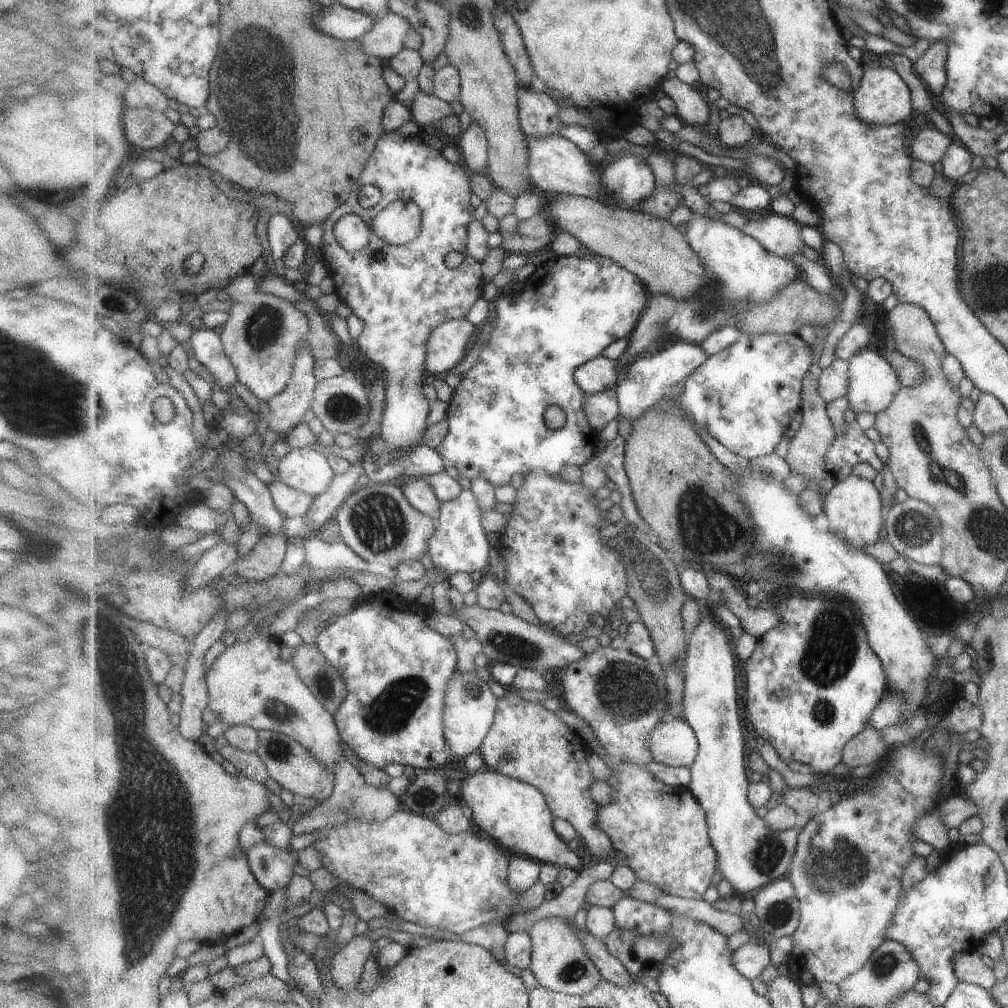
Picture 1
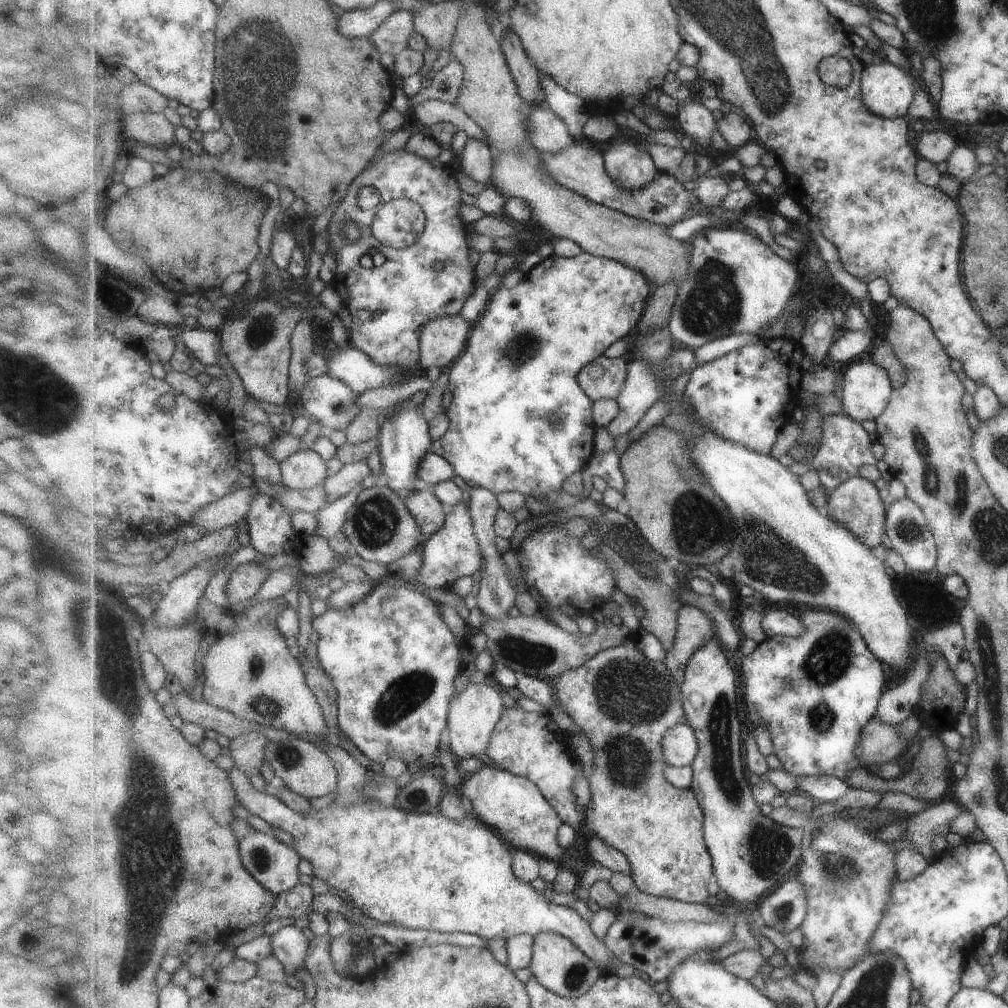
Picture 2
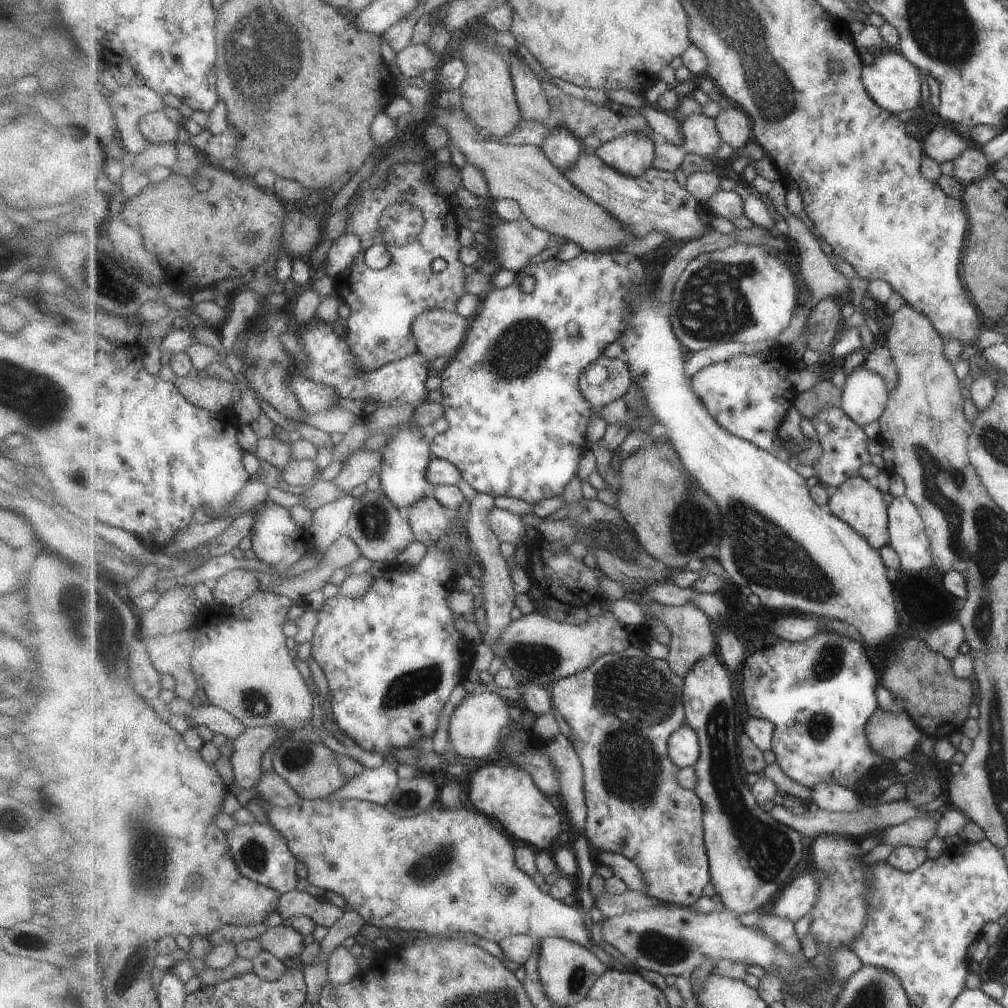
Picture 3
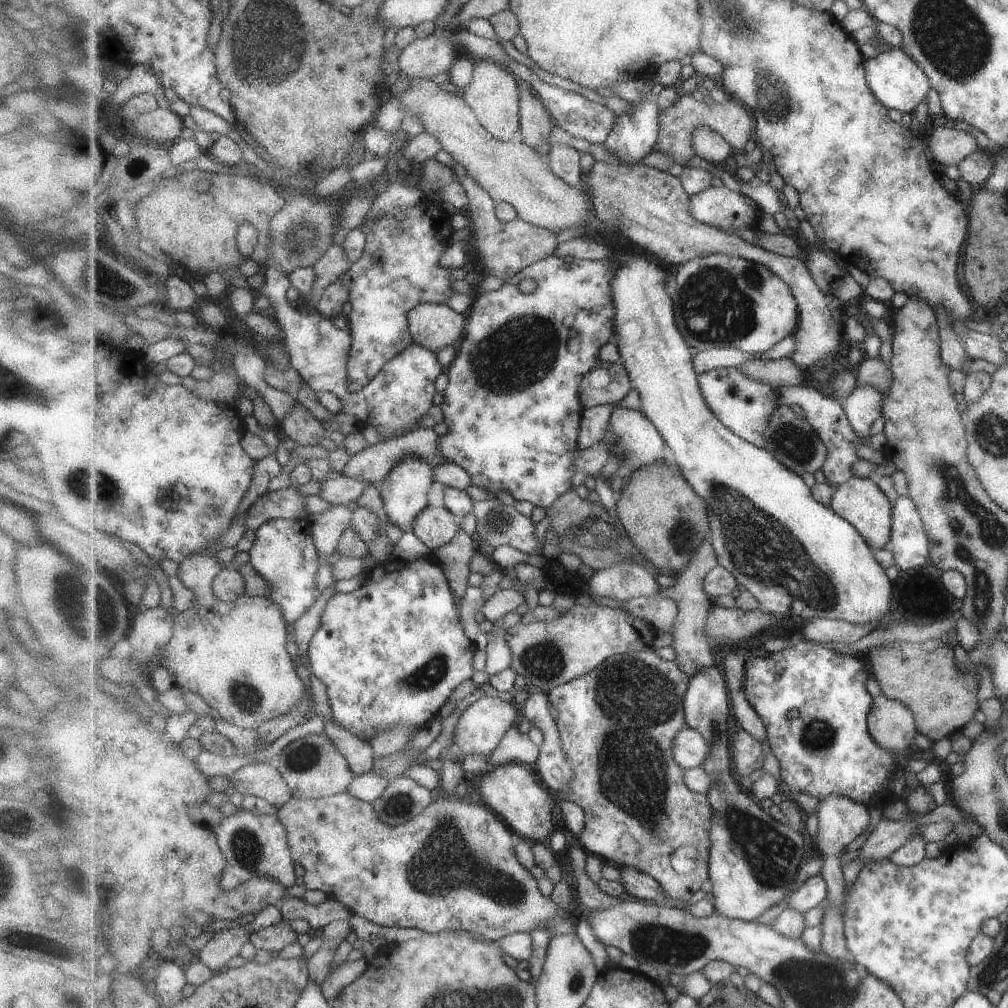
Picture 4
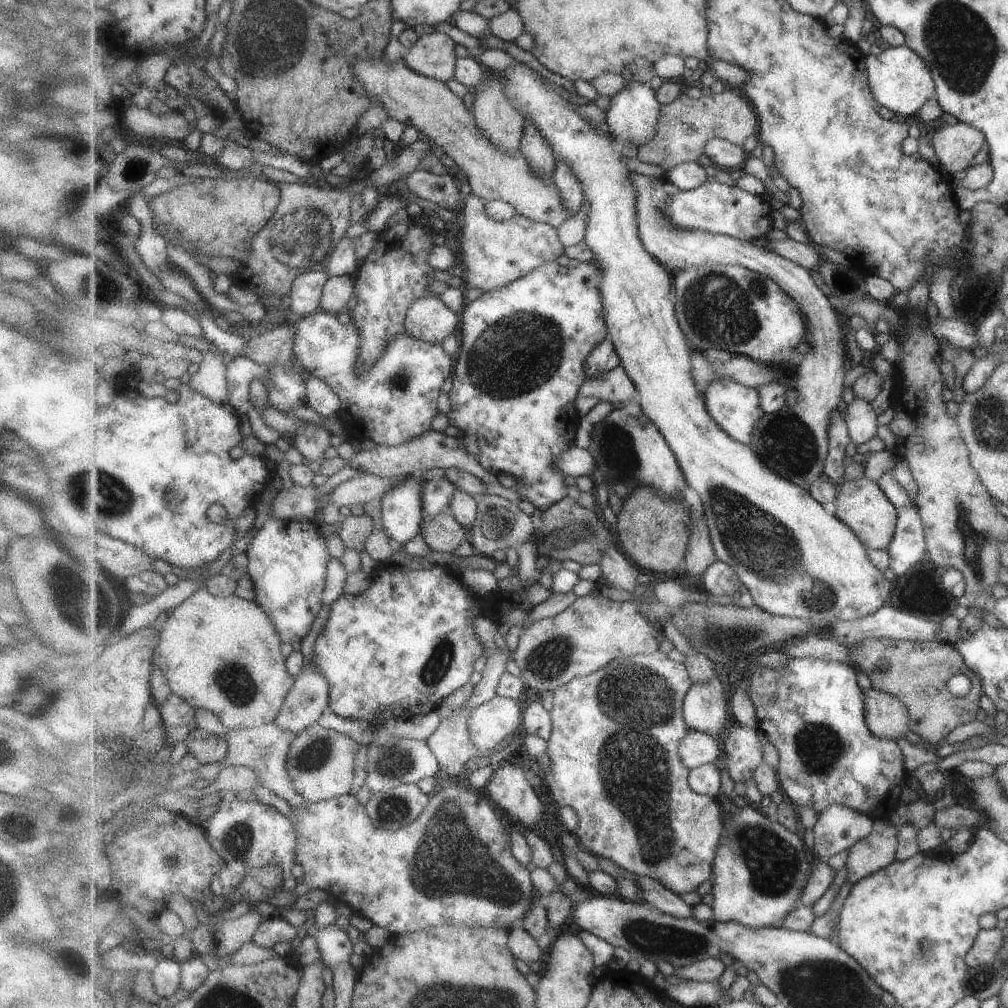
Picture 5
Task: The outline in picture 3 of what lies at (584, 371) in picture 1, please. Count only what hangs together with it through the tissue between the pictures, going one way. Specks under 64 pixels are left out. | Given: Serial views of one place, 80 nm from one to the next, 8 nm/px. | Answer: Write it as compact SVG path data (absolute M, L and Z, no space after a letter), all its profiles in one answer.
M601 355L595 363L606 368L608 377L601 384L590 386L587 382L587 374L581 373L580 389L585 394L585 398L588 398L588 402L597 410L623 398L634 384L634 376L630 371L630 366L620 358L608 359Z

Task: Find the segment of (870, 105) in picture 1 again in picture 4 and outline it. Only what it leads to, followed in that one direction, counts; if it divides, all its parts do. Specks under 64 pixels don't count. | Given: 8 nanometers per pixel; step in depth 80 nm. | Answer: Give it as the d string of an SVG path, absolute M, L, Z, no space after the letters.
M892 47L866 61L869 88L888 110L895 109L908 116L927 98L932 84L928 74L901 47Z

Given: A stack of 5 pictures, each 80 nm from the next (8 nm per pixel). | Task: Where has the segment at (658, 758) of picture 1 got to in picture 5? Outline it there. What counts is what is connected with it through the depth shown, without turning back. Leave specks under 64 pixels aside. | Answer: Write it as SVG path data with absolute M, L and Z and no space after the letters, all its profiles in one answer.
M690 730L680 746L683 762L691 770L701 765L715 763L723 754L721 742L710 734L698 730Z

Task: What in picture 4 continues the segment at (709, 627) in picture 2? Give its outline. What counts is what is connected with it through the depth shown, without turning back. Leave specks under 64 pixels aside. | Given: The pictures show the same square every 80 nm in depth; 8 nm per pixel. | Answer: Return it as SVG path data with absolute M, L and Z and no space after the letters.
M711 540L703 541L700 547L693 553L690 563L684 570L675 576L675 584L662 590L666 597L676 601L677 613L672 624L672 637L674 638L673 648L676 650L674 661L692 677L694 674L701 672L708 666L715 664L714 646L707 634L707 623L710 607L714 602L705 592L704 578L717 565L719 565L718 556L716 555Z

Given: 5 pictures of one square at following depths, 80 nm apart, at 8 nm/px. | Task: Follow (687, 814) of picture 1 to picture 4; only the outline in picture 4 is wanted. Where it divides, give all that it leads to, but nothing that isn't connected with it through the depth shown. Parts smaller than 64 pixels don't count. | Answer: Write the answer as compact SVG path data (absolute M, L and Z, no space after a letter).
M655 648L648 651L631 651L604 660L594 671L589 674L574 678L568 683L557 685L548 693L550 704L558 715L555 716L565 754L569 757L574 768L574 777L570 788L565 793L557 794L561 800L573 799L580 804L586 812L586 825L583 832L577 836L577 841L586 850L587 854L599 856L604 861L612 864L633 867L649 876L652 876L662 890L676 901L690 906L693 894L709 886L710 880L710 854L711 854L711 828L712 806L705 793L692 791L684 781L685 769L676 761L673 747L677 736L687 726L684 713L684 696L686 695L691 677L673 660L661 658Z

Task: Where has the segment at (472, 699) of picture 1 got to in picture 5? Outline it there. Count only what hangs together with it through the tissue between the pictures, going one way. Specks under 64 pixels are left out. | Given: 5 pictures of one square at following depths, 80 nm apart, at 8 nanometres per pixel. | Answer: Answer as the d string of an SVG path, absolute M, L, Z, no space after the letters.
M495 695L472 710L468 720L470 741L478 749L493 750L522 726L524 710L519 699Z

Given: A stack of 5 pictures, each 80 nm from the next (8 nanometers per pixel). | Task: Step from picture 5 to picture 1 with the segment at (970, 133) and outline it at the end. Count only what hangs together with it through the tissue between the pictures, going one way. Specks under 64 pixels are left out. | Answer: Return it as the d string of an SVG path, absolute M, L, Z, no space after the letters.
M923 126L910 146L910 152L914 159L935 164L945 158L951 144L953 143L947 134L939 129Z

